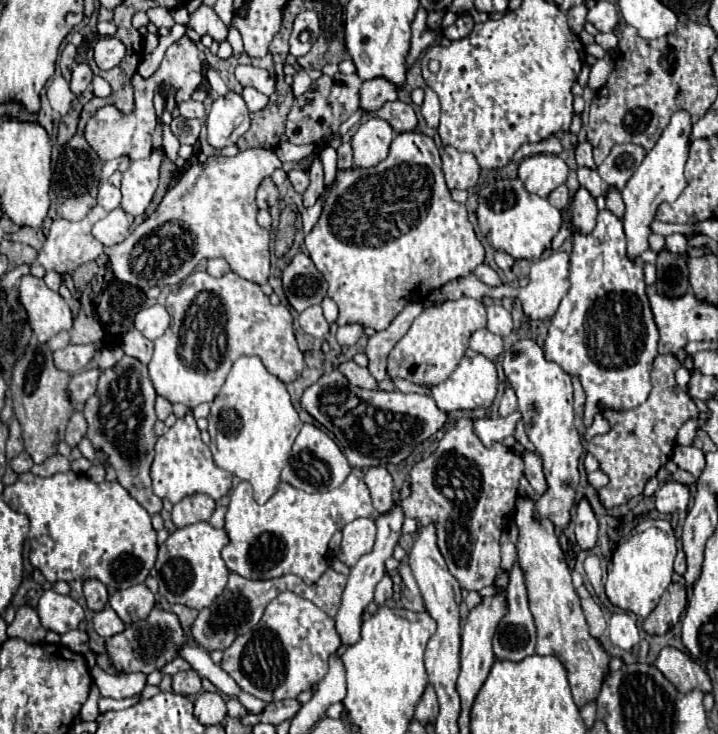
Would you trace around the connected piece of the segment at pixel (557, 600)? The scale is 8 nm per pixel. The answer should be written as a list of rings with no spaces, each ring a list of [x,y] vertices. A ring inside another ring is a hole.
[[[517,498],[515,522],[519,526],[519,562],[525,572],[525,586],[529,592],[531,614],[537,624],[537,646],[535,652],[541,656],[555,656],[567,670],[573,700],[579,708],[595,702],[601,684],[607,678],[611,656],[605,652],[599,640],[589,634],[579,596],[571,582],[571,570],[565,562],[565,554],[559,546],[559,538],[553,536],[549,524],[533,524],[533,500]]]

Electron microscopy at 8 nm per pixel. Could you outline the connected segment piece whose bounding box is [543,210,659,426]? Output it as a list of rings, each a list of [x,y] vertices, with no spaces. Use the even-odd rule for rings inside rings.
[[[603,210],[597,216],[597,226],[589,236],[575,234],[573,250],[569,258],[569,280],[571,288],[561,300],[557,314],[551,320],[547,338],[545,338],[545,358],[559,364],[569,376],[577,376],[585,390],[585,426],[591,426],[591,420],[603,408],[615,412],[631,410],[643,404],[651,392],[651,366],[657,356],[659,332],[653,320],[649,298],[645,294],[643,266],[629,260],[625,252],[625,232],[623,224],[609,212]]]

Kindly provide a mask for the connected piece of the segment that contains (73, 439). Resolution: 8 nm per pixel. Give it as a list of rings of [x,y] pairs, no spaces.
[[[77,410],[77,412],[73,414],[73,418],[71,418],[69,426],[67,426],[65,442],[67,442],[67,444],[71,444],[71,446],[77,446],[77,444],[79,444],[79,440],[81,440],[81,436],[85,434],[85,428],[87,428],[87,424],[85,424],[85,420],[83,420],[83,414]]]

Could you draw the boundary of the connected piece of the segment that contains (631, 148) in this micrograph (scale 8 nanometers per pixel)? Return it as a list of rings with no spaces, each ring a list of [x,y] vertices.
[[[617,144],[613,146],[611,154],[597,166],[597,172],[603,182],[615,186],[617,190],[623,190],[627,180],[633,176],[633,172],[645,158],[645,152],[647,150],[637,144]]]

